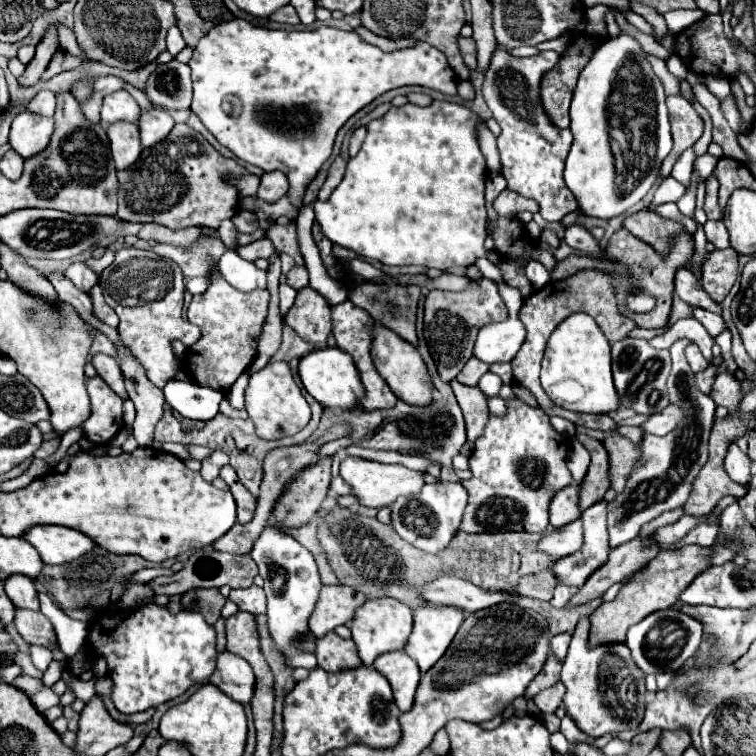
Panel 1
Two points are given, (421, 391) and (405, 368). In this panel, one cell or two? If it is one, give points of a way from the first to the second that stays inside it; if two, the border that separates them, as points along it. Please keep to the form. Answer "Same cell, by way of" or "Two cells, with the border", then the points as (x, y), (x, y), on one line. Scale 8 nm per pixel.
Same cell, by way of (412, 378)

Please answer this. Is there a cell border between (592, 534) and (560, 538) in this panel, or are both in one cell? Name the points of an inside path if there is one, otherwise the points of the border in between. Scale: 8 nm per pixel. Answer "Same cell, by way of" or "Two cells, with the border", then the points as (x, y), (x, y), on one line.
Two cells, with the border (553, 563), (557, 562), (559, 559), (567, 557), (567, 555), (572, 555), (573, 553), (576, 553), (583, 546), (583, 524), (582, 519), (580, 518)

